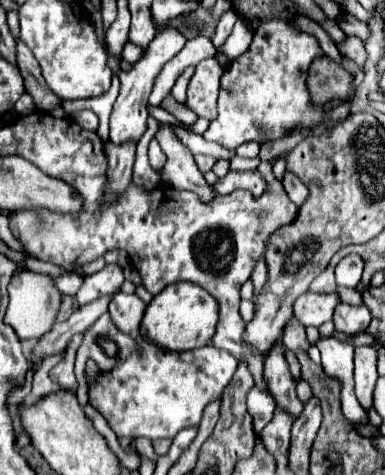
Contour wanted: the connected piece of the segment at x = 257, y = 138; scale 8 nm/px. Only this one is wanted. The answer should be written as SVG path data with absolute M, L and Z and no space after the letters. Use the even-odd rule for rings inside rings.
M269 20L261 24L255 30L253 42L245 54L235 58L229 64L229 70L223 72L221 76L221 90L217 98L217 112L219 116L211 122L209 130L203 134L205 140L213 140L229 150L235 150L243 142L257 142L257 144L267 144L277 138L285 138L297 130L309 128L315 130L317 126L321 128L333 128L339 122L343 122L349 116L351 102L341 102L339 106L333 106L327 110L325 106L309 106L309 90L305 90L307 82L307 70L313 64L315 58L323 54L319 42L315 36L309 36L295 26L291 26L287 20Z

